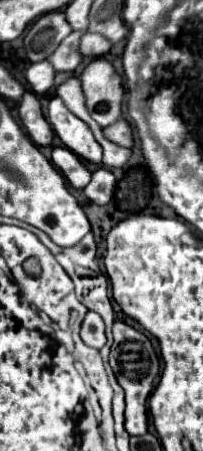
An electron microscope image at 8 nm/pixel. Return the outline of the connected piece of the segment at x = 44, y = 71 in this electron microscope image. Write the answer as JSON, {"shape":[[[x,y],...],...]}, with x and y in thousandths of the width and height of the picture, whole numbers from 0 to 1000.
{"shape":[[[192,135],[133,149],[123,180],[153,202],[172,202],[182,211],[222,211],[251,197],[271,197],[271,166],[281,153],[241,135]]]}

